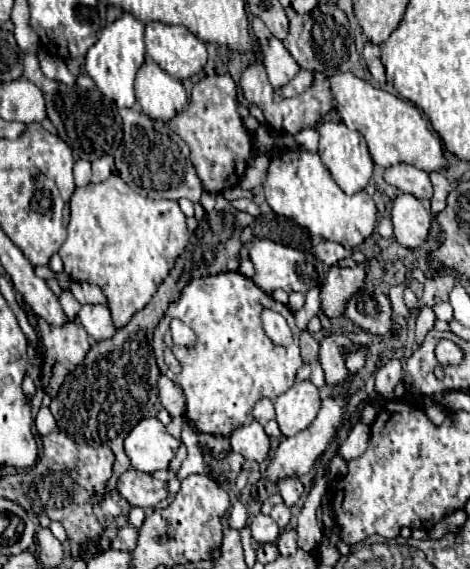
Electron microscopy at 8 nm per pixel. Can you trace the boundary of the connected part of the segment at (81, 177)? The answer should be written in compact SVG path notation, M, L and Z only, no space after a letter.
M77 161L73 171L75 171L75 183L79 187L85 187L91 183L91 163L89 161Z

